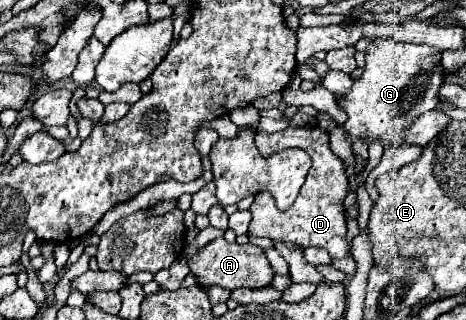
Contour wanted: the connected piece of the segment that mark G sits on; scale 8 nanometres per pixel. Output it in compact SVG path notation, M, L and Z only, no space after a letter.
M376 38L366 48L364 74L346 98L340 100L340 108L348 114L344 128L350 140L366 138L368 142L382 138L384 146L392 146L400 140L402 130L410 126L420 114L438 106L438 88L442 84L442 70L438 68L442 50L428 48L424 44L408 44L396 38Z

